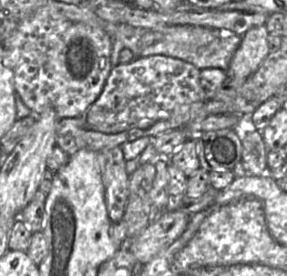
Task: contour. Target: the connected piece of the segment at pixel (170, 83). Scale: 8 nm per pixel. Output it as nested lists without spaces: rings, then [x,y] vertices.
[[[164,55],[136,57],[128,64],[112,67],[100,96],[82,117],[90,129],[113,134],[170,116],[180,106],[206,100],[200,72],[193,64],[178,58]]]

